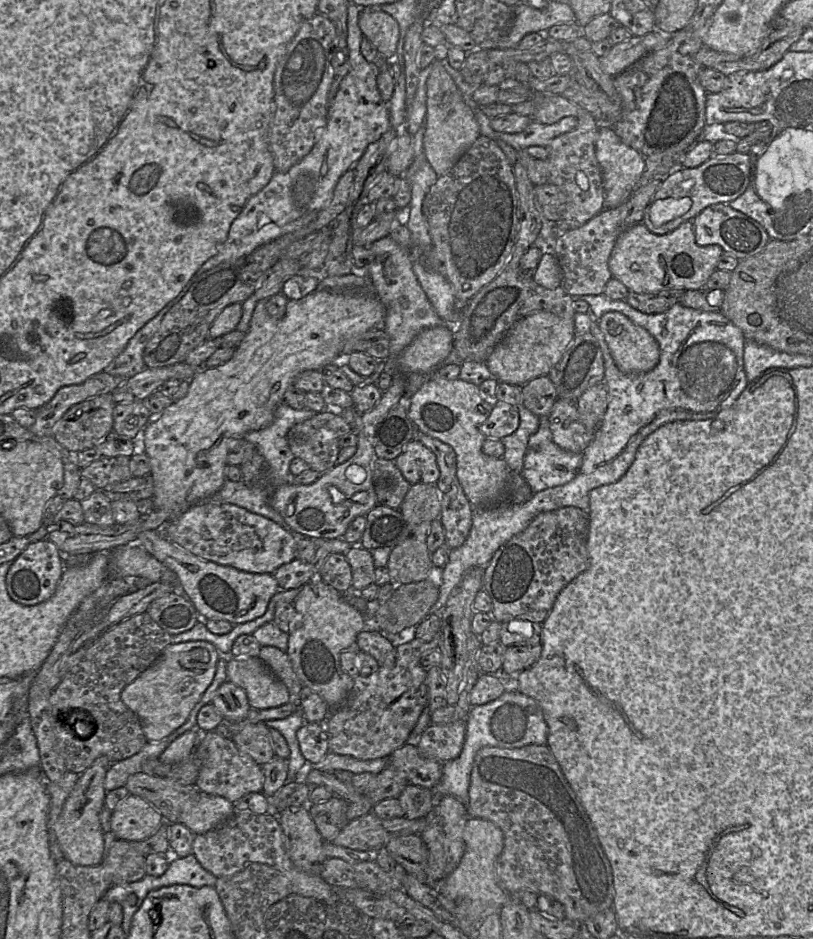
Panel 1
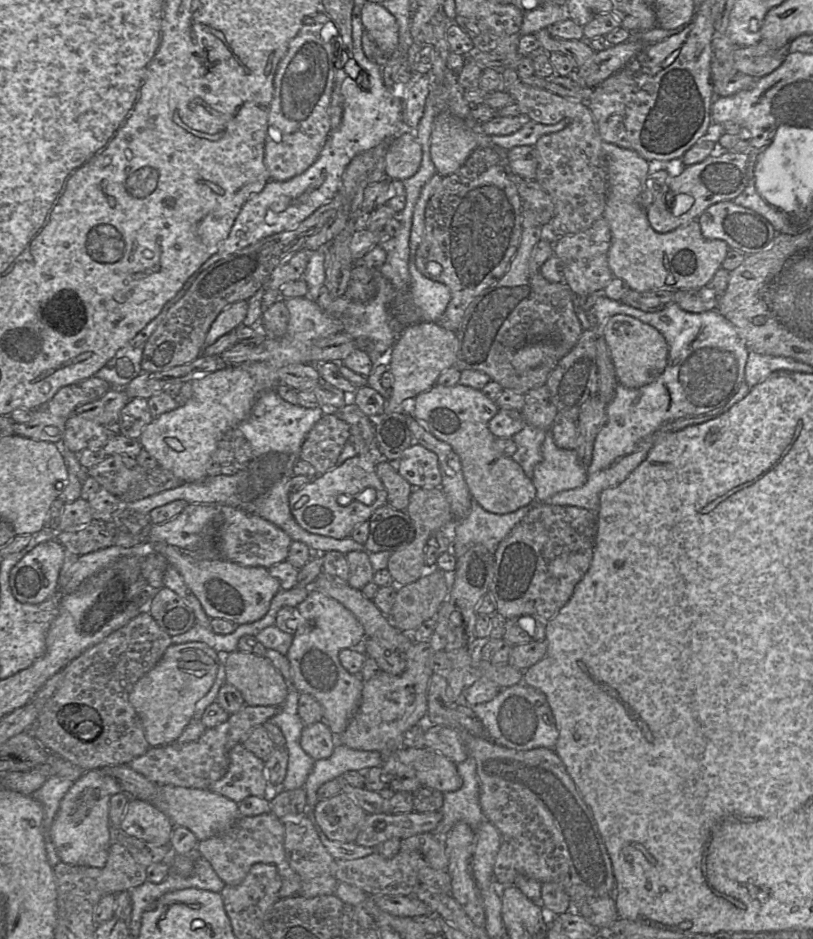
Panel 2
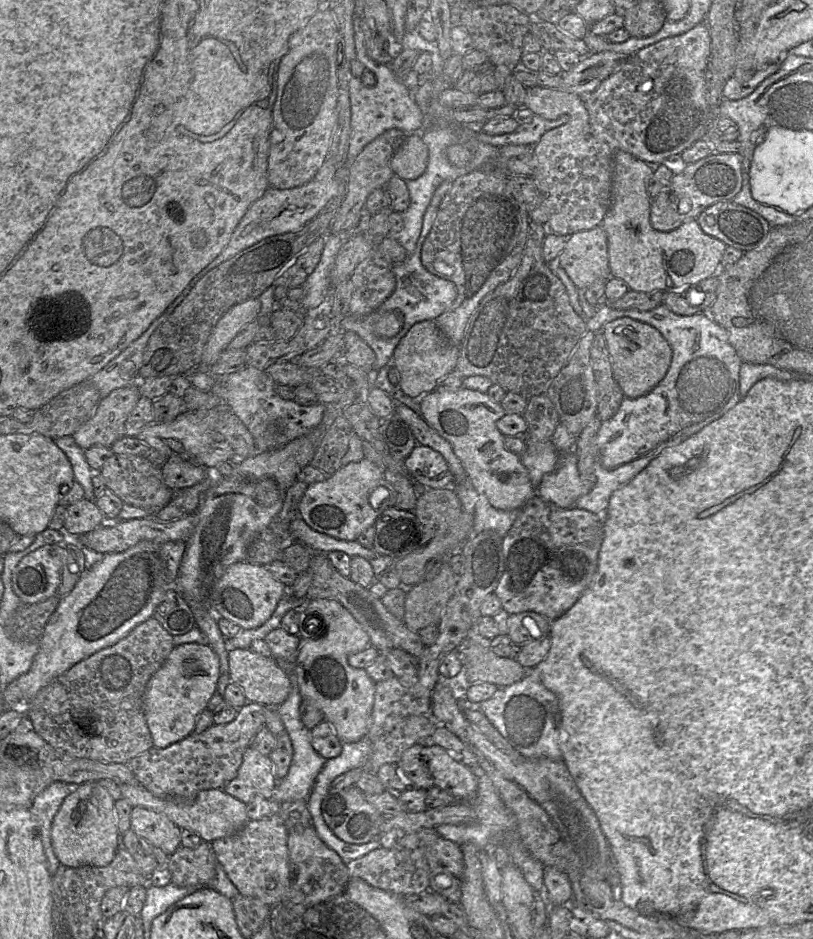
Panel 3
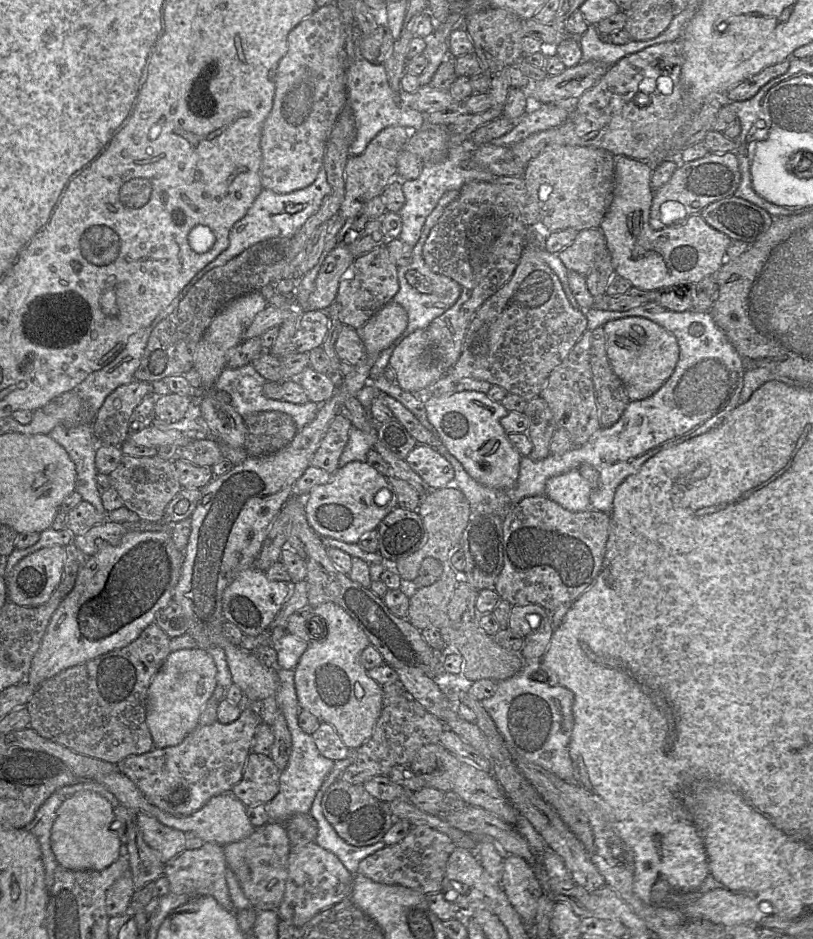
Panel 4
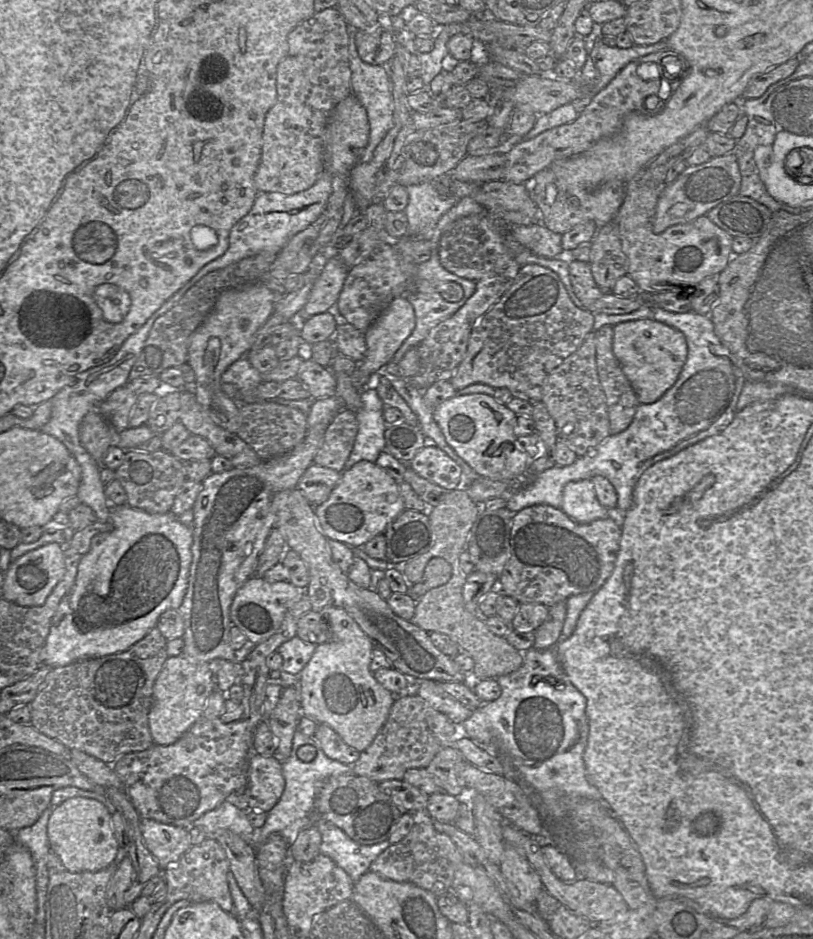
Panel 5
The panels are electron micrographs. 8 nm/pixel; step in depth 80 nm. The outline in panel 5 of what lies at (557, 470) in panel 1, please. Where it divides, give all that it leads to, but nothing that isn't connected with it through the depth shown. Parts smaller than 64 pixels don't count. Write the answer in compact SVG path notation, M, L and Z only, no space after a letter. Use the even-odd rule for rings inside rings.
M590 479L570 481L564 486L562 510L580 524L609 517L608 508L599 502Z

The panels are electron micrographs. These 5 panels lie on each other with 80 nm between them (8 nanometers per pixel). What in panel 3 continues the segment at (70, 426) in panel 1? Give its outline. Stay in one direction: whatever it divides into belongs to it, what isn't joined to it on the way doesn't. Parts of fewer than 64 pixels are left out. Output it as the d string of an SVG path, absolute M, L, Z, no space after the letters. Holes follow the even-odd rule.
M138 385L118 388L99 401L94 415L73 434L84 450L93 446L110 447L125 436L125 422L141 397Z

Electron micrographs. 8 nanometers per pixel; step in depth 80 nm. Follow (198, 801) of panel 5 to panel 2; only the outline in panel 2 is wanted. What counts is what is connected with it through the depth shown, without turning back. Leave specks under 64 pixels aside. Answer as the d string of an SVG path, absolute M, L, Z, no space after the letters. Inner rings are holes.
M244 705L224 723L206 729L198 740L183 744L175 741L160 747L149 747L144 754L136 757L128 765L149 781L161 786L208 789L227 772L229 751L235 745L241 744L253 729L263 726L279 712L280 707Z

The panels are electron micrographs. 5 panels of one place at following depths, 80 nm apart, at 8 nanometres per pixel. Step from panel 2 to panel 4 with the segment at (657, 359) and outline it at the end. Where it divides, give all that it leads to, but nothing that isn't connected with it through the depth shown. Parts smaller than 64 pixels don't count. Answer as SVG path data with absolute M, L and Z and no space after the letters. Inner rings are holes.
M627 317L607 322L604 326L607 337L607 355L614 373L621 380L631 401L652 396L672 375L679 359L676 337L659 324L643 317Z

